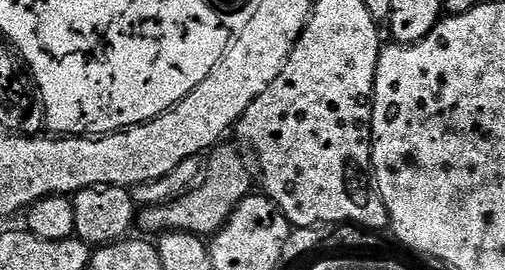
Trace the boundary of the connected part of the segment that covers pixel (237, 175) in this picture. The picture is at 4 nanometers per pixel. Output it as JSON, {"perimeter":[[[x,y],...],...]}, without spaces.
{"perimeter":[[[221,143],[211,150],[202,176],[187,193],[164,205],[145,205],[139,210],[138,229],[140,225],[141,231],[144,232],[141,234],[163,235],[174,232],[214,235],[228,222],[229,215],[236,210],[238,203],[242,203],[242,199],[249,196],[254,189],[254,177],[253,174],[252,177],[248,174],[248,165],[240,158],[241,150],[235,144],[228,144]]]}

